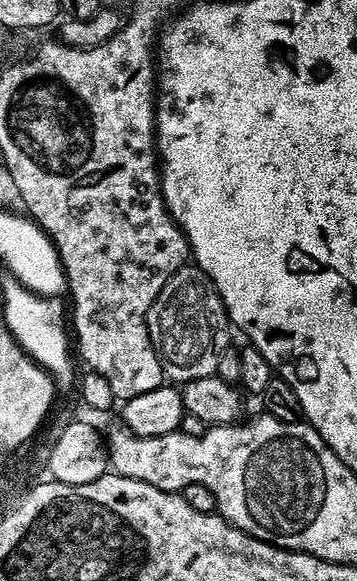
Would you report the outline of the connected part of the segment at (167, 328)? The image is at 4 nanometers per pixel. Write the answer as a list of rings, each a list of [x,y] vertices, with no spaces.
[[[188,263],[164,283],[148,311],[146,322],[163,374],[171,382],[185,383],[217,374],[220,355],[231,344],[232,326],[220,295],[197,265]]]

